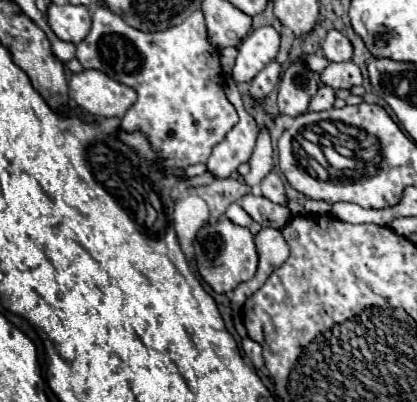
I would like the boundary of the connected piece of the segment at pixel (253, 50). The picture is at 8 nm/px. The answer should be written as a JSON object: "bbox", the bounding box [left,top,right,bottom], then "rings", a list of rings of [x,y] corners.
{"bbox":[233,26,279,82],"rings":[[[273,26],[253,30],[239,46],[239,56],[233,68],[235,82],[251,82],[279,52],[279,32]]]}

